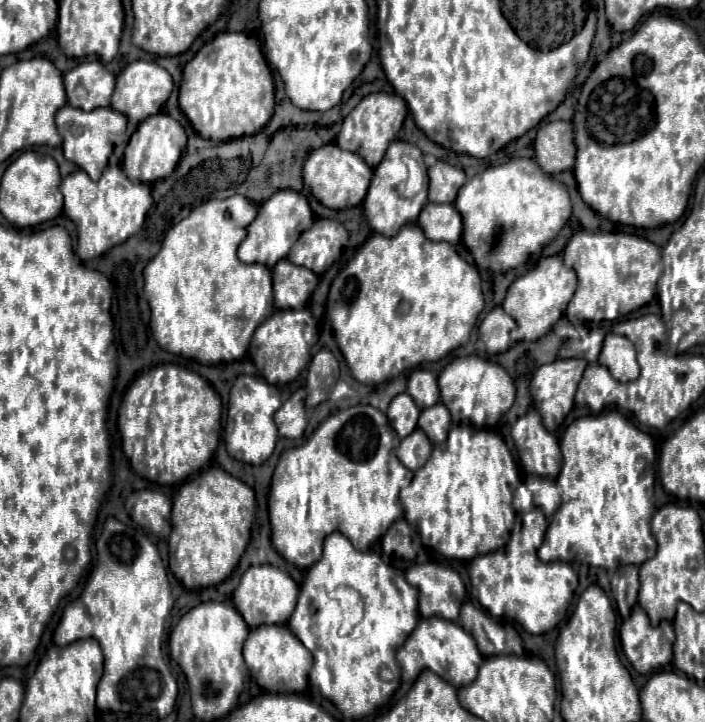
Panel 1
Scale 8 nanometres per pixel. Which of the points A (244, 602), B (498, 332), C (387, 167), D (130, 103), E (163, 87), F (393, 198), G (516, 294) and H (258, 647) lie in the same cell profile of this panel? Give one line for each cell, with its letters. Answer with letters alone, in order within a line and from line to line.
A
B
C F
D E
G
H

